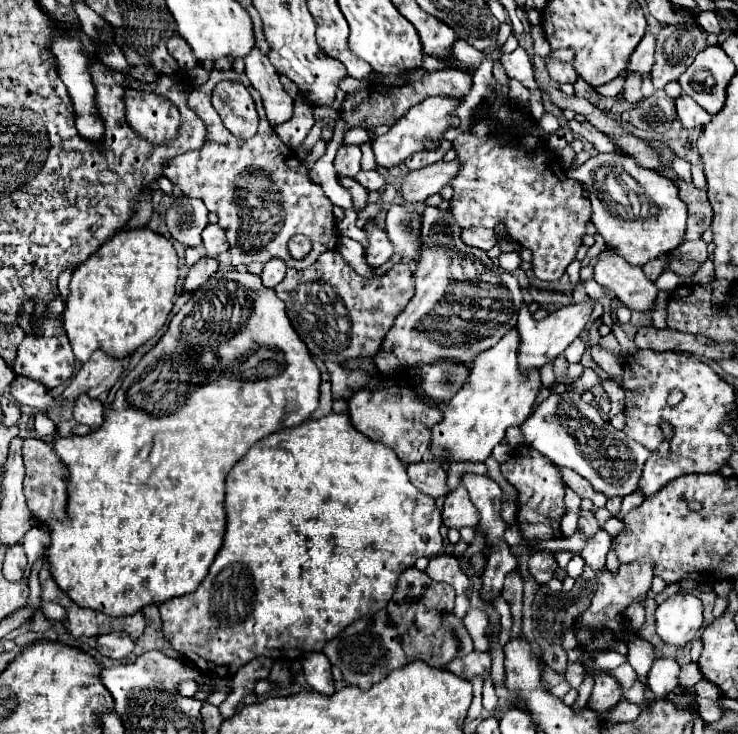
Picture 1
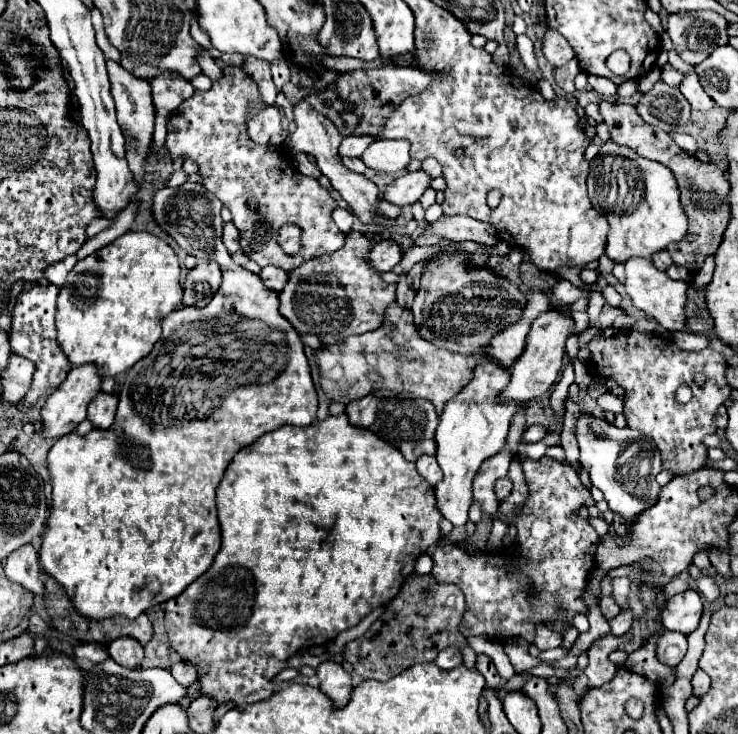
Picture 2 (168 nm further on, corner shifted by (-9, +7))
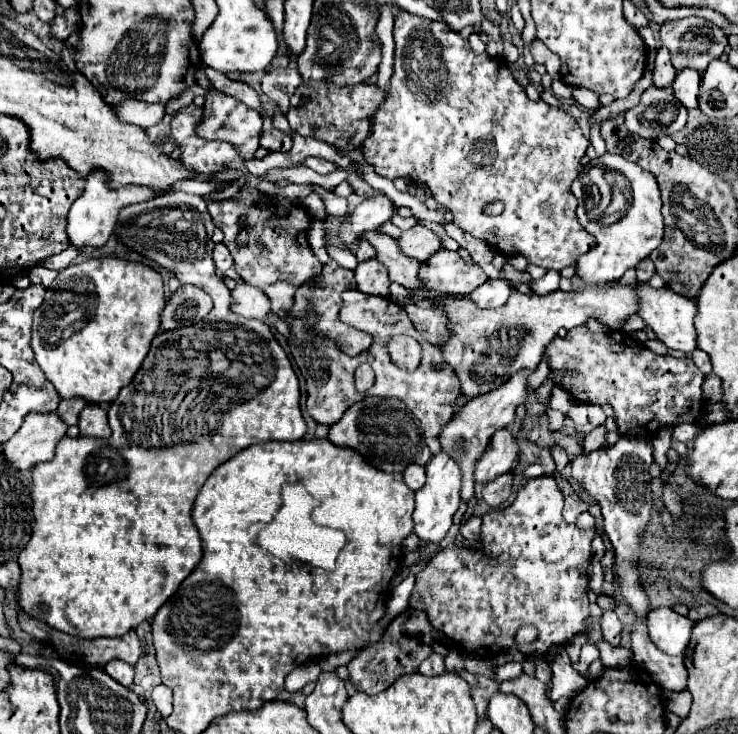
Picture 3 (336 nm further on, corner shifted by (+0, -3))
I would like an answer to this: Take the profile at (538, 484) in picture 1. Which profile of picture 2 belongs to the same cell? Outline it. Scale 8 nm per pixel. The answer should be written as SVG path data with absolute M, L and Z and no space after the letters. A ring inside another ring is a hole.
M543 457L539 461L523 459L521 465L529 487L529 499L521 507L521 515L515 517L518 553L510 554L521 555L529 565L522 569L515 565L523 561L518 557L495 557L499 558L496 565L493 555L487 556L487 552L469 554L453 543L439 545L431 555L431 575L435 581L455 583L463 589L465 615L459 625L463 635L493 639L523 637L527 643L533 643L537 625L553 625L553 631L563 633L577 613L587 615L583 593L587 577L597 565L595 547L599 535L577 509L585 509L585 501L591 493L569 463ZM559 611L565 611L563 621L557 615Z

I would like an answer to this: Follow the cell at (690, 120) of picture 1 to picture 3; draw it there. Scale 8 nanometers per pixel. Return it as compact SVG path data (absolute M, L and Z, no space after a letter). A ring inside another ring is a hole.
M682 69L678 71L672 89L676 99L686 107L686 109L696 109L698 107L698 85L700 85L702 75L694 69Z

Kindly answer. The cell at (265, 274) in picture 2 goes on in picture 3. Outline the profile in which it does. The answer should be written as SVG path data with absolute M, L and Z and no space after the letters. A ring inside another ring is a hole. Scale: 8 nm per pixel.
M238 281L232 291L232 311L246 319L264 319L270 313L270 299L262 289Z

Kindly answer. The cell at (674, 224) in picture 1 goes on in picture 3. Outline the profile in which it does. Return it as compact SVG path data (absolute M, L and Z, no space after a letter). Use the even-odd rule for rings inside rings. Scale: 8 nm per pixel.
M628 163L628 181L632 187L632 203L612 225L594 225L596 229L590 229L590 233L596 237L596 247L582 255L578 259L576 271L588 285L604 285L618 281L628 269L636 267L642 259L646 259L654 249L660 247L662 235L664 235L664 221L662 221L662 201L660 201L660 189L652 173L646 173L636 163ZM632 165L632 171L630 171Z

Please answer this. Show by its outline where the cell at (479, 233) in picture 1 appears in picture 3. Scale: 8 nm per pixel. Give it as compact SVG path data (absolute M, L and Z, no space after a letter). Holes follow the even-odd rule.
M414 225L414 229L404 231L398 241L402 251L418 261L426 261L430 255L434 255L434 251L442 249L440 235L424 225Z

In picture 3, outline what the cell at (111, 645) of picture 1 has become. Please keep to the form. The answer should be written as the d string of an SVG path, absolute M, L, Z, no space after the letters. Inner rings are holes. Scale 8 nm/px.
M112 659L112 663L106 663L104 671L106 671L112 679L116 679L118 683L122 683L122 685L126 685L126 687L130 687L132 681L134 681L134 667L128 665L128 663L122 663L122 661L118 661L118 659Z

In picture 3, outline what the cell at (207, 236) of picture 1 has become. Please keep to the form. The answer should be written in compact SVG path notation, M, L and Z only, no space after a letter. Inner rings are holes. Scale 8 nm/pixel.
M216 243L214 247L214 263L216 263L216 271L224 273L226 269L232 267L232 255L228 251L228 247L224 243Z

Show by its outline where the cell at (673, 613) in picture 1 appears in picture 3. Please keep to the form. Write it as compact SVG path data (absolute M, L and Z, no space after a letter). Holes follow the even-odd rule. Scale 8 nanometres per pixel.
M656 607L648 615L648 633L668 655L684 655L692 625L694 623L686 615L676 613L672 607Z

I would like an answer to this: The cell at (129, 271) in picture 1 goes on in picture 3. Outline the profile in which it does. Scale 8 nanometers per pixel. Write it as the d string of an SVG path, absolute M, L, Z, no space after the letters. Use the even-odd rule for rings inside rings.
M106 255L106 257L90 257L86 259L84 263L80 265L70 265L66 269L62 269L58 273L58 277L54 279L54 283L50 285L50 289L46 289L46 297L42 301L42 305L36 309L34 313L34 325L32 325L32 349L34 349L34 355L36 355L36 361L40 363L44 375L50 379L50 383L56 387L58 395L62 399L70 399L70 397L84 397L88 399L88 403L104 403L104 401L114 401L118 391L122 387L126 387L132 377L136 375L136 371L140 369L144 357L148 355L148 349L152 345L152 339L156 337L156 333L160 331L160 315L166 307L166 295L164 295L164 281L162 281L162 275L150 267L150 265L144 265L140 261L126 261L126 259L120 259L120 257L114 257L114 255Z

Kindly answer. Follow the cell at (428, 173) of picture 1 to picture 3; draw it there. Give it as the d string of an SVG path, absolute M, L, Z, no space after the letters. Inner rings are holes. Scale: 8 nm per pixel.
M384 193L364 199L356 207L356 211L348 215L348 221L340 227L340 239L344 243L352 243L364 231L372 231L372 229L380 227L382 223L390 221L394 211L396 211L394 201Z

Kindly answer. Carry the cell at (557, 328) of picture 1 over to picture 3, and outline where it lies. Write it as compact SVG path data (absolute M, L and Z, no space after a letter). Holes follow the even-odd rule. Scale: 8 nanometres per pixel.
M518 371L518 375L512 375L506 383L502 383L502 387L498 387L498 389L486 393L486 395L478 395L478 397L470 399L470 403L466 403L462 407L462 411L458 411L452 417L452 421L442 429L442 433L440 433L442 449L448 455L452 455L462 467L462 475L464 475L464 479L462 479L462 501L464 503L470 503L470 499L474 497L472 471L474 471L474 463L478 461L478 457L486 449L486 443L490 441L490 437L498 429L504 429L514 421L516 407L520 403L526 403L526 399L530 397L528 375L530 375L530 371Z

